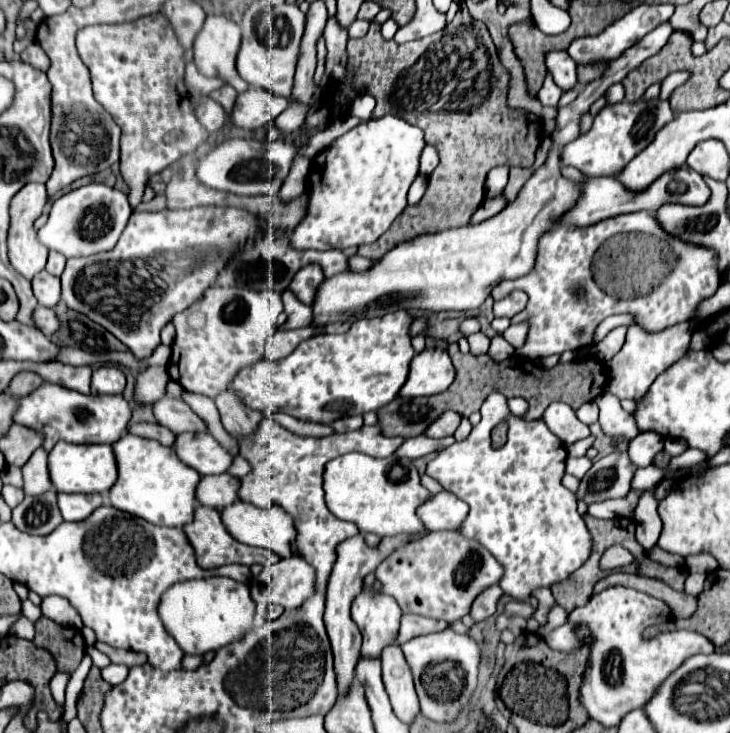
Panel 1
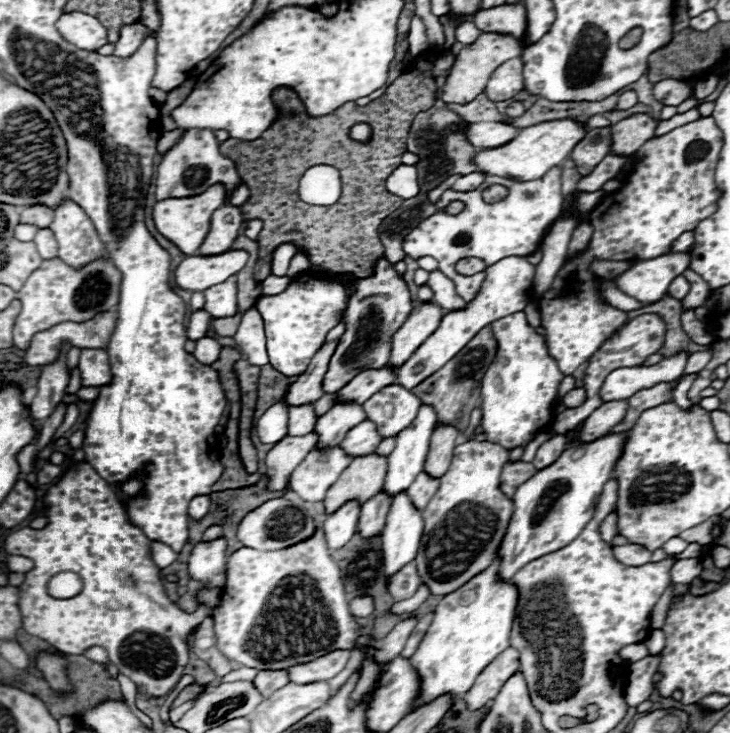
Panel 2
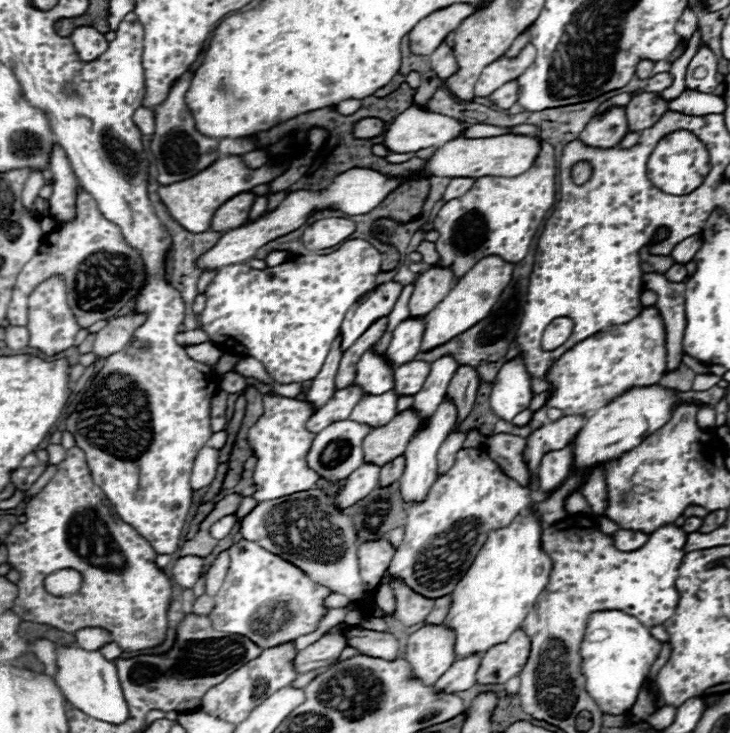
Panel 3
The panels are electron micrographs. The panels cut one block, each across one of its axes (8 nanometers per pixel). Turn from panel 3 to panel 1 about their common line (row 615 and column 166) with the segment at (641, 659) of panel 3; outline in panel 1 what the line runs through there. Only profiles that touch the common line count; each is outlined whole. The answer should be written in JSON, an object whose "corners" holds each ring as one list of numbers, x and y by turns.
{"corners":[[230,578,186,580,168,588,158,608,166,630,176,638,186,654,206,654,218,650,252,630,256,604,250,598,250,588]]}

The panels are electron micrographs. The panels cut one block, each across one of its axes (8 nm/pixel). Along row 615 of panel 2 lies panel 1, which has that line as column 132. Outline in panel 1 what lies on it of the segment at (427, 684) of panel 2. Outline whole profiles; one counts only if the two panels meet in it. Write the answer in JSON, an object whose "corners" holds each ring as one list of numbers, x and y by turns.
{"corners":[[134,434,122,436,112,448,118,462,118,480,110,490,110,502,114,508,144,518,156,526,182,528,194,520,194,510,198,506,196,486,202,476,186,466,172,448]]}

